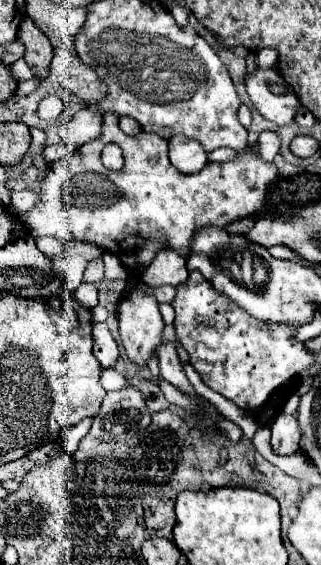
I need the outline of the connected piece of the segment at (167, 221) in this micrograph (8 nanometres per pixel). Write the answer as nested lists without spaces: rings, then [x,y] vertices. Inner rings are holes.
[[[105,112],[103,136],[47,168],[41,180],[39,204],[21,214],[21,222],[35,238],[53,236],[61,242],[91,240],[113,254],[135,252],[141,248],[141,238],[153,238],[169,242],[173,250],[187,258],[197,226],[225,226],[265,208],[269,186],[277,182],[277,168],[273,162],[261,160],[255,152],[257,142],[249,144],[239,158],[209,162],[197,174],[181,174],[169,162],[167,140],[147,132],[127,136],[119,130],[119,116]],[[109,142],[121,146],[125,154],[125,166],[119,172],[101,164],[101,150]]]

